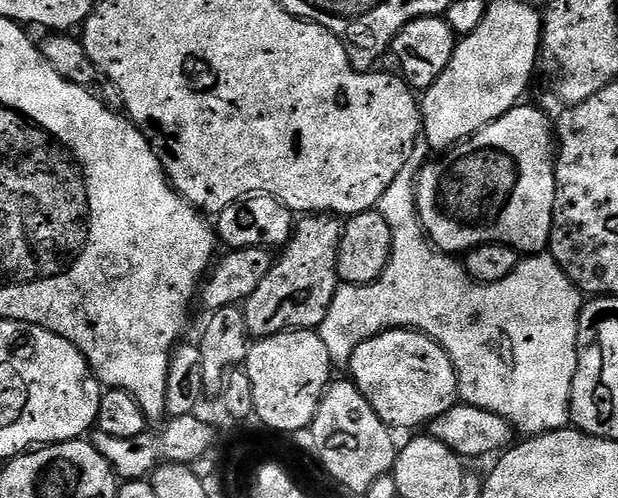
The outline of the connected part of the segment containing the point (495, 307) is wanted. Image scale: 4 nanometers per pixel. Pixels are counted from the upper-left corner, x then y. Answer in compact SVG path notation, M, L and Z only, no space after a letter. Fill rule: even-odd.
M410 163L406 167L402 167L402 171L398 171L398 179L394 179L394 183L390 183L390 187L386 187L386 195L382 195L378 206L382 219L386 219L386 223L390 223L390 231L392 232L392 254L388 260L386 271L382 271L380 278L372 282L371 285L337 284L336 294L330 303L330 311L326 311L326 319L322 319L318 330L322 343L326 343L326 351L330 351L333 366L351 366L352 356L357 347L366 339L377 337L380 333L387 333L390 329L419 331L427 337L433 337L450 355L450 359L454 363L454 371L458 375L458 391L460 392L460 401L463 404L482 407L486 411L494 411L494 415L502 415L502 419L511 421L513 430L517 434L524 433L520 435L527 435L528 437L537 437L539 433L552 433L555 429L565 428L572 416L572 380L576 370L576 328L580 322L580 310L582 308L580 290L572 284L572 280L556 266L556 262L548 255L532 255L521 260L513 273L506 275L506 279L502 279L493 285L482 285L473 281L468 276L468 271L463 264L455 256L440 252L428 240L424 230L420 228L420 216L416 206L417 172L418 169L415 164Z

